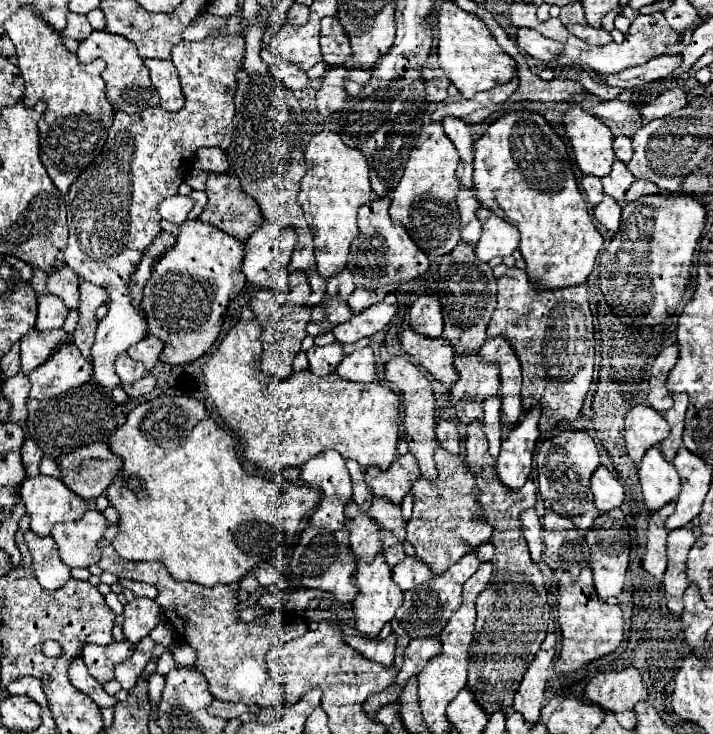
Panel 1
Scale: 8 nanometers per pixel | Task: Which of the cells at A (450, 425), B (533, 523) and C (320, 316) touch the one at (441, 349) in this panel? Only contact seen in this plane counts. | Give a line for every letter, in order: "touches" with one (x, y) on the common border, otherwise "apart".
A: apart
B: apart
C: apart

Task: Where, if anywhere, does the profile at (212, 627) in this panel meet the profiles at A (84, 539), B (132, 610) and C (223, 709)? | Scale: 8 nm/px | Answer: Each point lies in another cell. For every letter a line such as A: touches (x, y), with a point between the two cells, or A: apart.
A: touches (100, 551)
B: touches (160, 607)
C: touches (233, 701)

